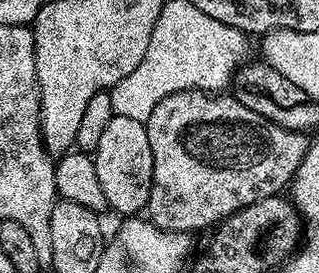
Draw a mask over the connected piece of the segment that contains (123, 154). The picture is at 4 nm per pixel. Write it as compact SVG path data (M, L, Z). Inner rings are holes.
M115 114L109 125L105 125L105 133L101 141L97 141L93 158L108 208L112 212L115 210L119 217L138 216L149 201L153 177L153 149L149 149L147 124Z

